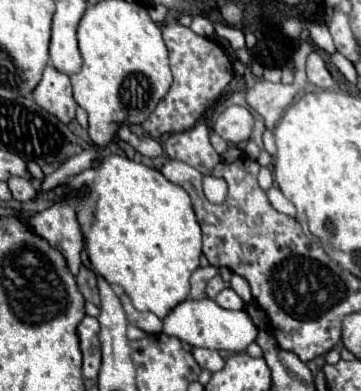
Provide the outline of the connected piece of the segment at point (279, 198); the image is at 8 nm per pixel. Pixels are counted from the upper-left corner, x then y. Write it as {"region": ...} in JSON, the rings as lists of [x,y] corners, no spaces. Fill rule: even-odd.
{"region":[[[271,187],[271,189],[267,191],[267,197],[269,197],[269,201],[273,203],[273,207],[275,207],[277,211],[295,217],[295,205],[293,205],[277,187]]]}

